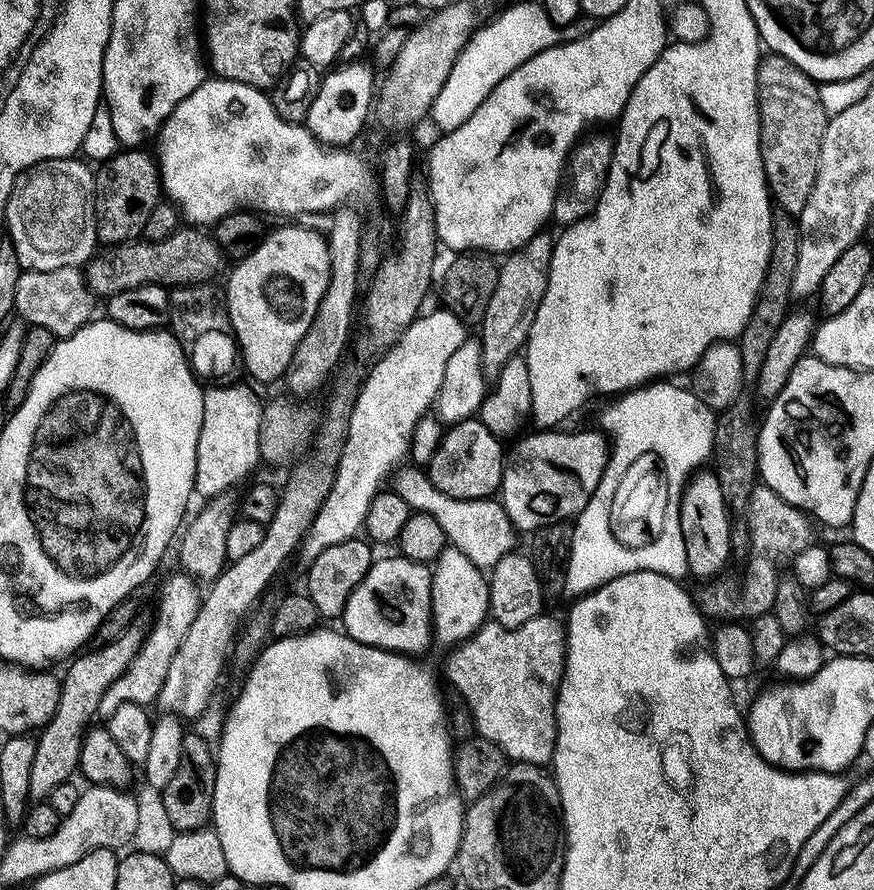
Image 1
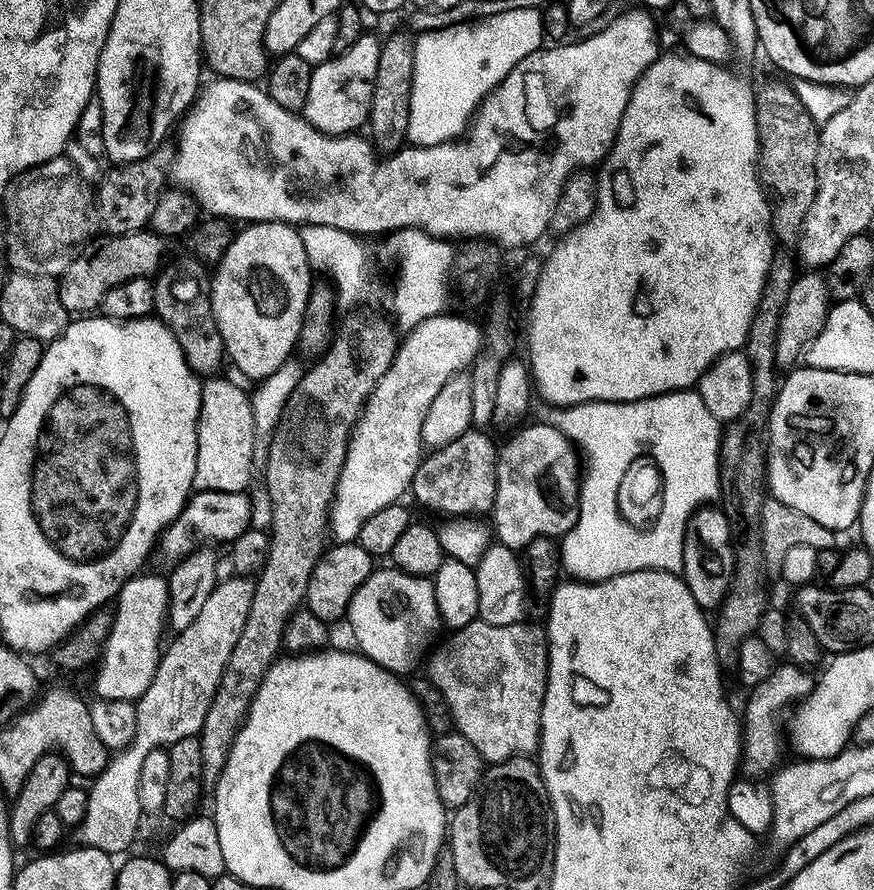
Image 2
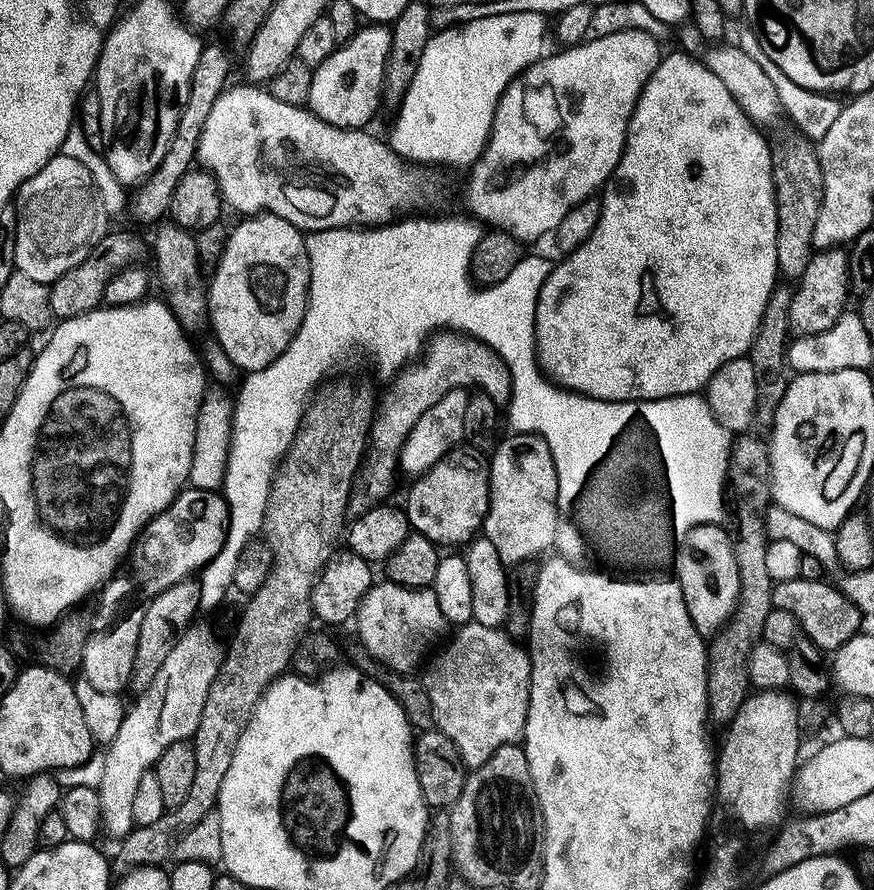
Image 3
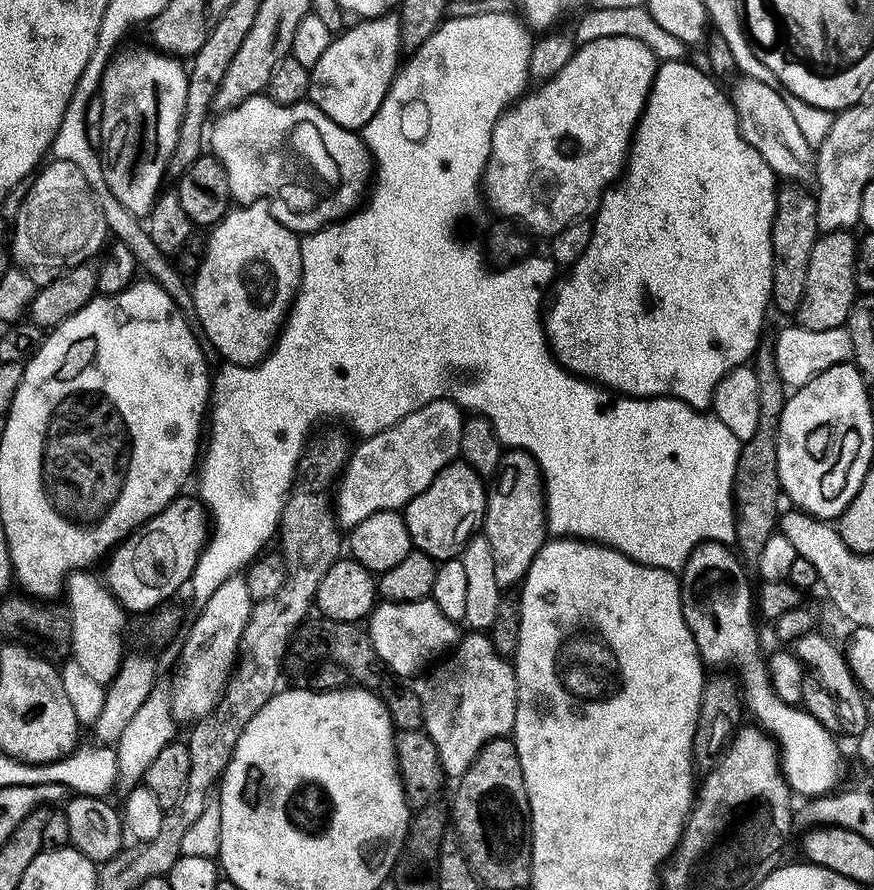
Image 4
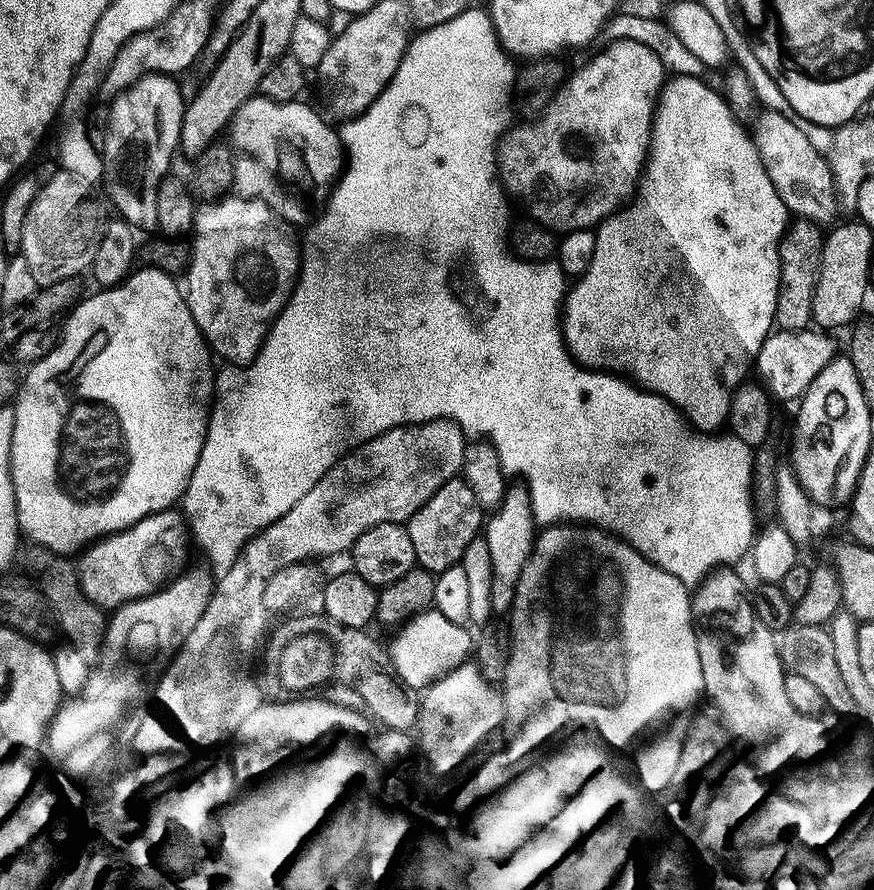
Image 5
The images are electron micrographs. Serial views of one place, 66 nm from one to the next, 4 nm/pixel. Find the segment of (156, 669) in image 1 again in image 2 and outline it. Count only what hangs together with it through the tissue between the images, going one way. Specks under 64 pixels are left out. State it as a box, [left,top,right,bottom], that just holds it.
[95,575,168,700]

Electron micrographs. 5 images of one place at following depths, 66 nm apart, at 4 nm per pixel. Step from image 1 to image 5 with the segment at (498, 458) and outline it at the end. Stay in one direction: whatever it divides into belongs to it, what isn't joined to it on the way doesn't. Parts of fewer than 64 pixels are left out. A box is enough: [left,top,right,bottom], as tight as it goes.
[406,478,485,574]

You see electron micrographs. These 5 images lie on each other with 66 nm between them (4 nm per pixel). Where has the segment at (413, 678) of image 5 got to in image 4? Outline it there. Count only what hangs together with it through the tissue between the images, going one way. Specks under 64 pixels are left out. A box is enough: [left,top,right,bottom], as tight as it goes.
[366,598,460,678]

